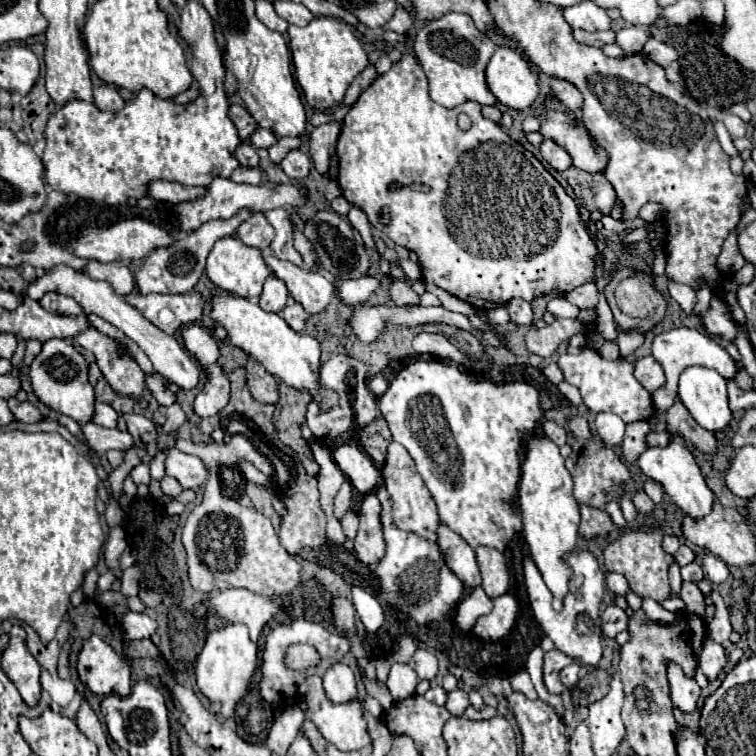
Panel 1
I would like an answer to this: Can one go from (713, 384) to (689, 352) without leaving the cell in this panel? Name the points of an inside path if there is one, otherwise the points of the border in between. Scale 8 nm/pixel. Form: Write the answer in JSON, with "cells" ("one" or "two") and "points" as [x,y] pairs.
{"cells":"two","points":[[678,398],[679,376],[688,367],[693,367],[694,365],[709,367],[710,369],[715,369],[727,380]]}

